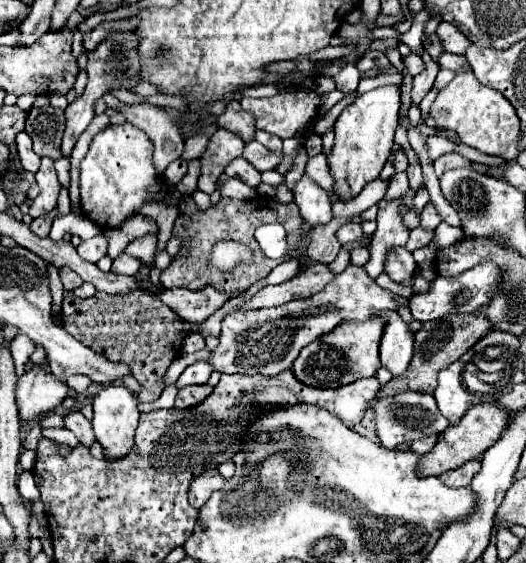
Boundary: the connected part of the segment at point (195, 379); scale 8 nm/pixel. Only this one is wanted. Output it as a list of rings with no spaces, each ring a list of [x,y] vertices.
[[[197,361],[193,365],[189,365],[181,377],[177,379],[177,387],[185,387],[185,385],[201,385],[207,383],[209,375],[213,373],[213,365],[207,365],[207,361]]]

